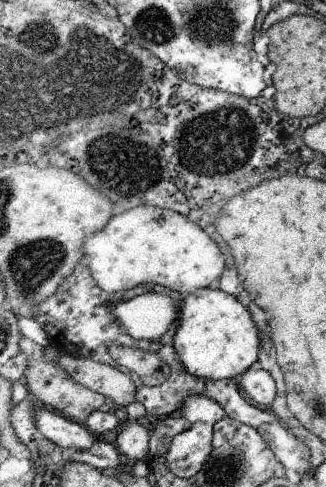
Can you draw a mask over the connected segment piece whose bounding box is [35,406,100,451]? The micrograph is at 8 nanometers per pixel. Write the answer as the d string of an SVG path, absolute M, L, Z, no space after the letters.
M37 406L35 421L38 430L65 451L88 450L97 440L100 440L84 424L78 423L77 420L67 419L50 408Z

